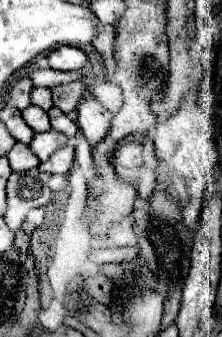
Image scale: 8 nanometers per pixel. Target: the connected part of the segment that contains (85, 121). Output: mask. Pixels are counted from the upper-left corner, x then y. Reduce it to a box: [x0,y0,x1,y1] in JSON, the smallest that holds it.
[77,91,111,147]

